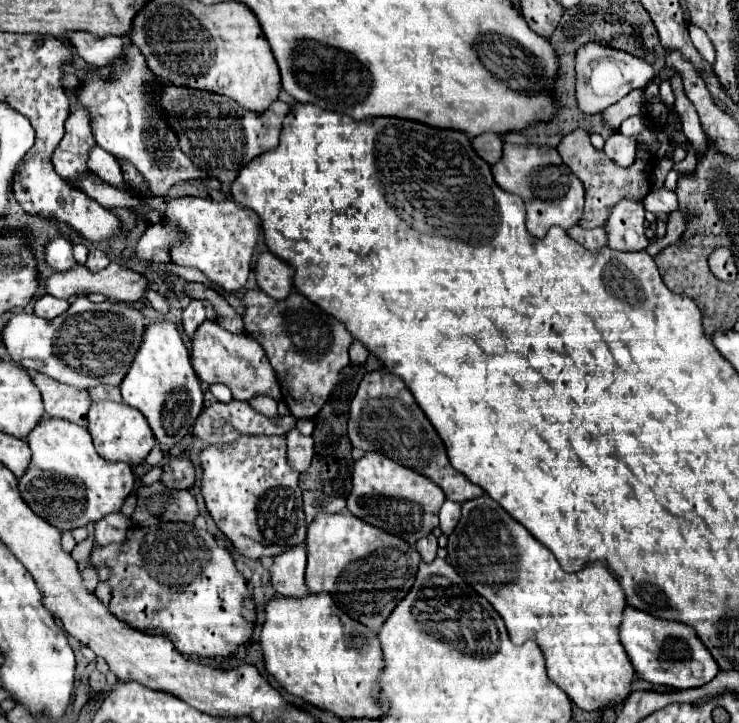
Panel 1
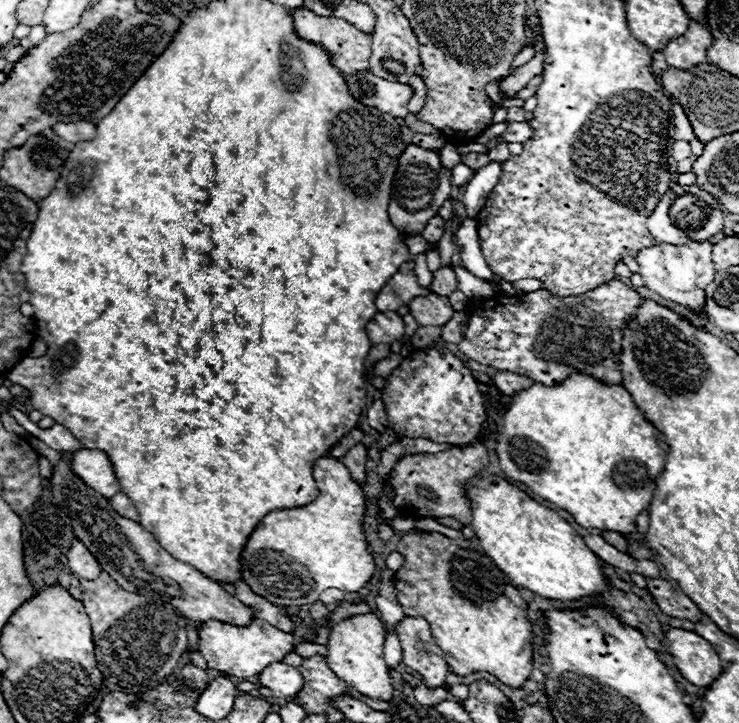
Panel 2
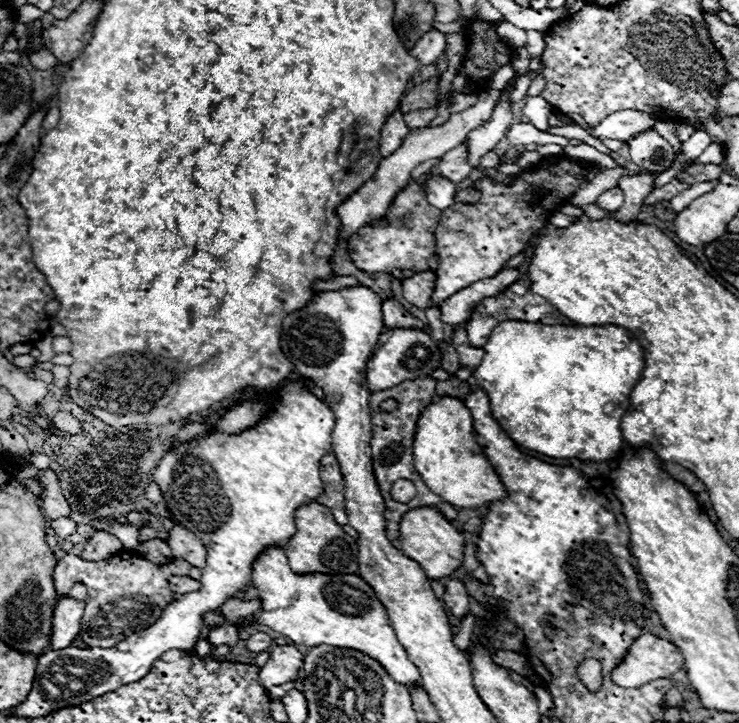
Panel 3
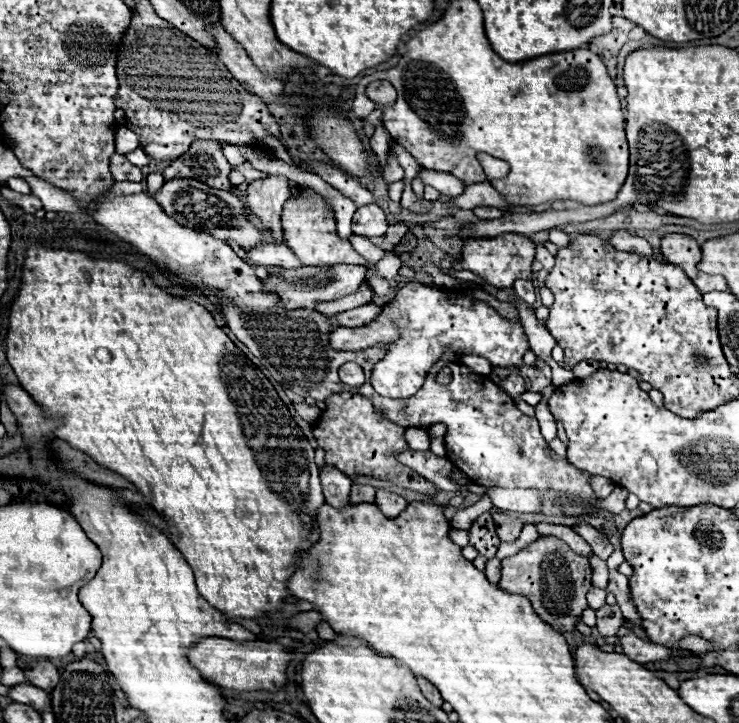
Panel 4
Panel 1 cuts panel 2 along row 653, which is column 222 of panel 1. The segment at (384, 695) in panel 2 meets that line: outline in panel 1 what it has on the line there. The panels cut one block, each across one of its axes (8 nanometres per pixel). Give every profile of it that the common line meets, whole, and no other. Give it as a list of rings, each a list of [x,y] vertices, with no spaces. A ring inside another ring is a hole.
[[[204,320],[192,336],[190,362],[192,362],[196,376],[202,382],[206,382],[206,384],[222,382],[232,390],[234,398],[238,398],[238,400],[252,400],[258,394],[270,396],[276,402],[282,400],[276,374],[274,374],[262,346],[246,334],[232,334],[232,332],[220,328],[216,322]]]

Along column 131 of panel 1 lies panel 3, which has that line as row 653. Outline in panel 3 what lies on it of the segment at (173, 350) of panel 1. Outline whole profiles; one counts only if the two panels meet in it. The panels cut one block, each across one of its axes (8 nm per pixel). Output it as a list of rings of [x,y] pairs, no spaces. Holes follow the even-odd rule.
[[[270,546],[270,550],[264,550],[254,560],[252,586],[258,590],[264,610],[254,622],[270,626],[272,630],[288,636],[294,644],[330,644],[370,654],[386,668],[386,672],[396,682],[402,682],[406,686],[412,686],[412,680],[420,680],[418,668],[408,660],[406,650],[398,642],[386,610],[382,608],[382,602],[374,596],[374,590],[360,576],[294,574],[288,566],[284,548]],[[346,584],[356,590],[346,590]]]

